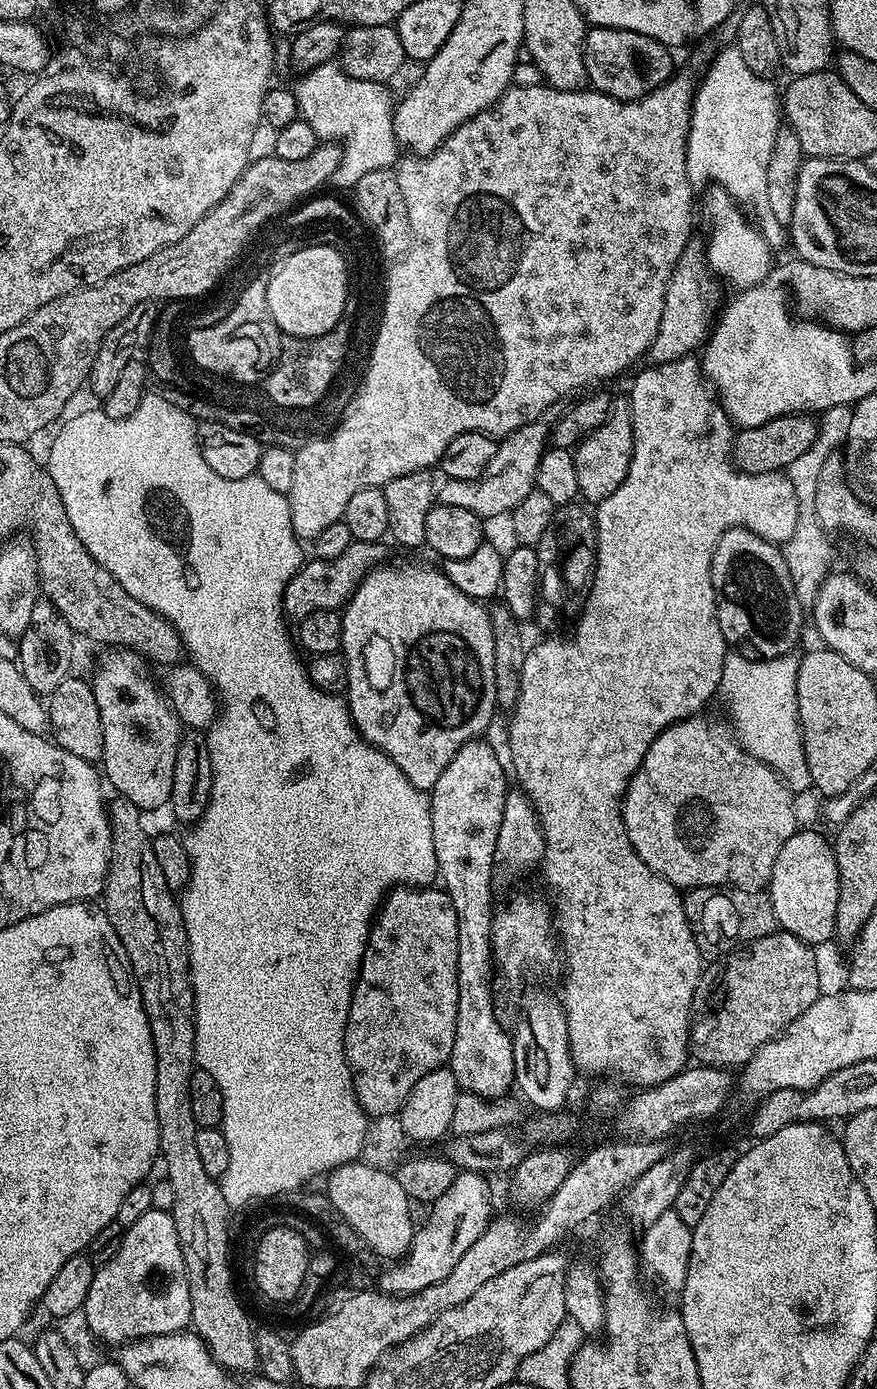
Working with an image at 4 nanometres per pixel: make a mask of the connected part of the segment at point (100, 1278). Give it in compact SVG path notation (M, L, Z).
M151 1207L126 1229L122 1246L118 1246L118 1254L114 1254L110 1262L97 1267L94 1282L90 1282L90 1294L86 1294L83 1316L89 1330L98 1339L115 1346L131 1344L133 1340L145 1340L148 1336L169 1336L183 1332L191 1325L190 1282L171 1212L160 1212Z

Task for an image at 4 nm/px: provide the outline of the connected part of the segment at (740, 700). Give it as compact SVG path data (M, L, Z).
M728 654L724 657L724 669L718 689L719 699L724 699L724 704L728 707L727 719L734 729L736 742L754 758L770 765L796 794L812 788L796 701L799 665L799 659L792 654L773 660Z

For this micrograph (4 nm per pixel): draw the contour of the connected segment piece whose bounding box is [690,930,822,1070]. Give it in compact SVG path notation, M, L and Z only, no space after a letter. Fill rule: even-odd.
M777 930L771 936L755 941L741 960L736 960L724 972L724 1001L717 1012L709 1014L690 1028L690 1056L697 1065L710 1068L731 1069L731 1064L743 1066L749 1058L768 1040L779 1036L788 1024L795 1021L815 1002L822 993L820 968L809 945L803 944L797 936Z

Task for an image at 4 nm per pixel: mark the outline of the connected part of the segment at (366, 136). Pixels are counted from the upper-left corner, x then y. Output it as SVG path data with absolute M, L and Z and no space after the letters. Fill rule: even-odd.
M336 62L318 66L312 72L303 73L299 79L294 85L299 115L321 141L342 142L334 184L348 190L358 178L370 174L370 170L392 168L397 163L398 145L392 121L394 99L384 84L350 78Z

